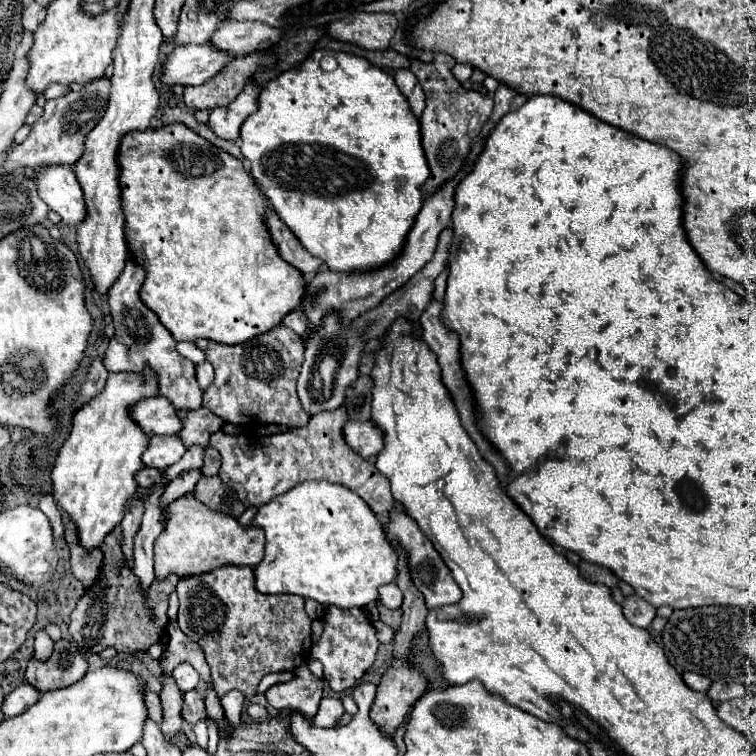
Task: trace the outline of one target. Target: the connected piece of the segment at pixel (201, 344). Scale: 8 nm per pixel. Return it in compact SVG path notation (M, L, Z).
M278 326L262 336L256 336L244 344L228 346L212 340L196 340L196 346L204 350L206 360L214 366L214 384L204 390L204 406L214 410L226 422L236 426L248 426L248 420L262 420L260 424L282 424L288 428L302 428L308 422L306 410L298 402L296 380L304 360L304 340Z

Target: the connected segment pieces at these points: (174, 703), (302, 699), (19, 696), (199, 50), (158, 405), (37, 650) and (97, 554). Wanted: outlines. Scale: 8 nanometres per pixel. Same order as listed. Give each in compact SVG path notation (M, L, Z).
M166 676L166 684L160 692L162 698L162 708L164 708L164 724L162 724L162 734L168 740L170 734L180 730L180 708L182 708L182 692L178 690L176 682L172 676Z
M308 664L296 668L296 676L290 682L274 684L266 690L266 700L272 708L284 710L298 710L312 718L318 710L318 702L322 698L324 682L322 678L312 676Z
M28 682L26 684L20 684L12 694L6 696L6 702L2 706L2 712L4 716L18 716L22 712L26 712L38 698L42 696L40 690L34 690Z
M208 44L176 46L164 66L162 82L168 86L204 84L214 78L214 74L220 74L230 60L234 60L230 54L224 50L214 50L214 46Z
M162 396L138 402L132 408L132 418L140 424L142 430L146 430L146 434L150 432L150 434L170 436L182 430L182 420L178 416L178 410L174 410L174 406L170 406L170 400Z
M46 630L36 632L36 642L34 642L34 656L38 660L46 660L52 654L52 638L46 634Z
M62 508L60 516L62 522L66 526L66 542L70 548L70 562L72 562L72 574L84 584L84 588L90 588L94 584L94 580L98 578L98 570L100 570L100 562L102 562L102 552L100 550L86 550L80 544L78 538L78 528L74 528L74 522L70 522L70 516L66 516L66 512Z

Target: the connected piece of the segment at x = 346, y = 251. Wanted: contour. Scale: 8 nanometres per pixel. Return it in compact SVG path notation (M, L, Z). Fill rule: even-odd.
M314 50L298 68L280 72L274 80L266 82L262 88L260 100L258 100L258 112L250 114L240 130L240 148L242 154L250 160L250 174L260 184L262 192L270 200L272 208L278 212L282 222L296 234L296 238L302 242L302 246L316 258L324 260L330 270L350 274L350 270L378 270L378 266L384 266L390 262L390 258L398 258L398 250L406 244L406 234L410 232L410 226L414 226L414 218L418 216L418 210L422 206L422 182L430 176L430 168L426 166L426 154L422 154L422 132L420 132L420 120L410 114L410 106L406 106L406 98L402 98L398 86L394 84L394 78L384 72L382 68L370 64L362 56L354 56L348 52L334 52L334 50ZM324 56L334 56L338 66L330 72L320 68L320 60Z

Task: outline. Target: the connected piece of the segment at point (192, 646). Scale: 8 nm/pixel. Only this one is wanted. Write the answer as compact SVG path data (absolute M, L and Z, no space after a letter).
M172 620L170 624L172 624L172 638L170 638L170 642L168 642L168 648L166 648L164 658L158 660L158 662L160 662L160 670L162 670L162 672L172 672L174 666L178 666L182 660L186 660L186 662L194 664L194 668L198 670L198 674L202 676L202 680L210 684L210 680L212 680L212 678L210 678L210 668L208 668L208 664L206 664L206 660L204 660L202 648L200 648L196 642L192 642L192 640L178 628L178 622L176 622L176 620Z

